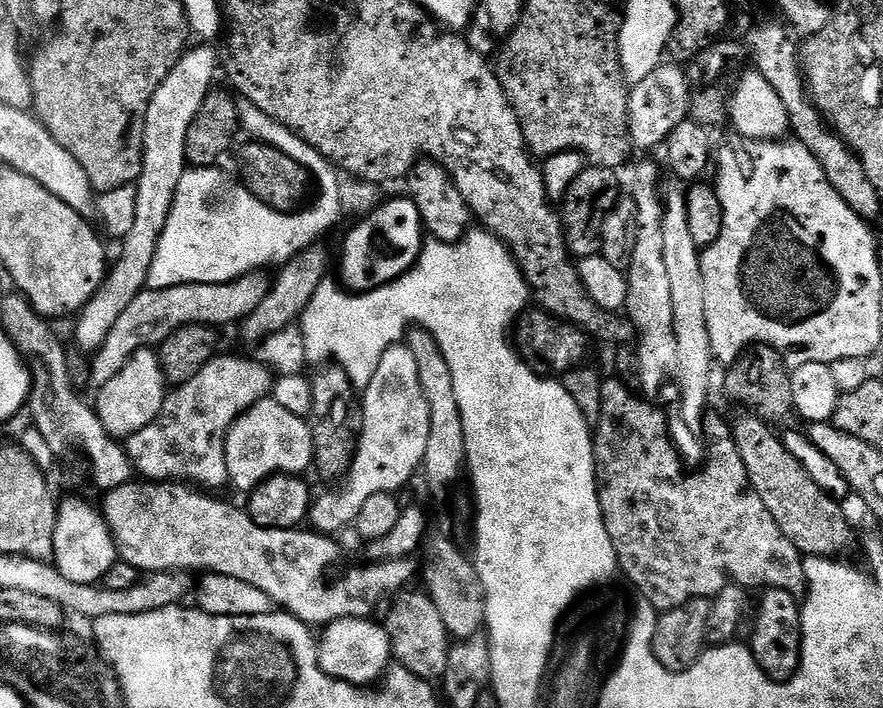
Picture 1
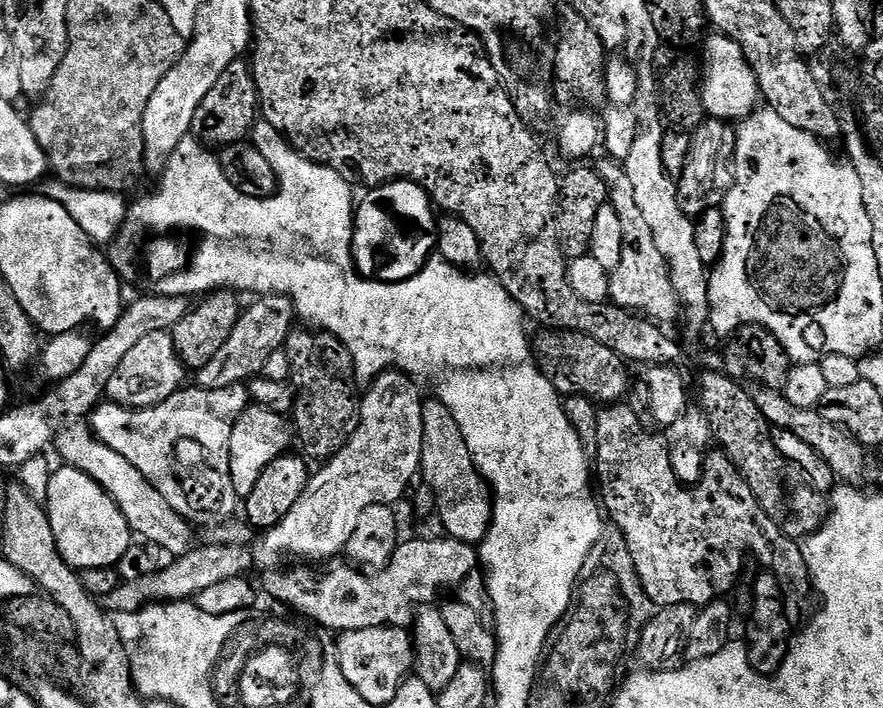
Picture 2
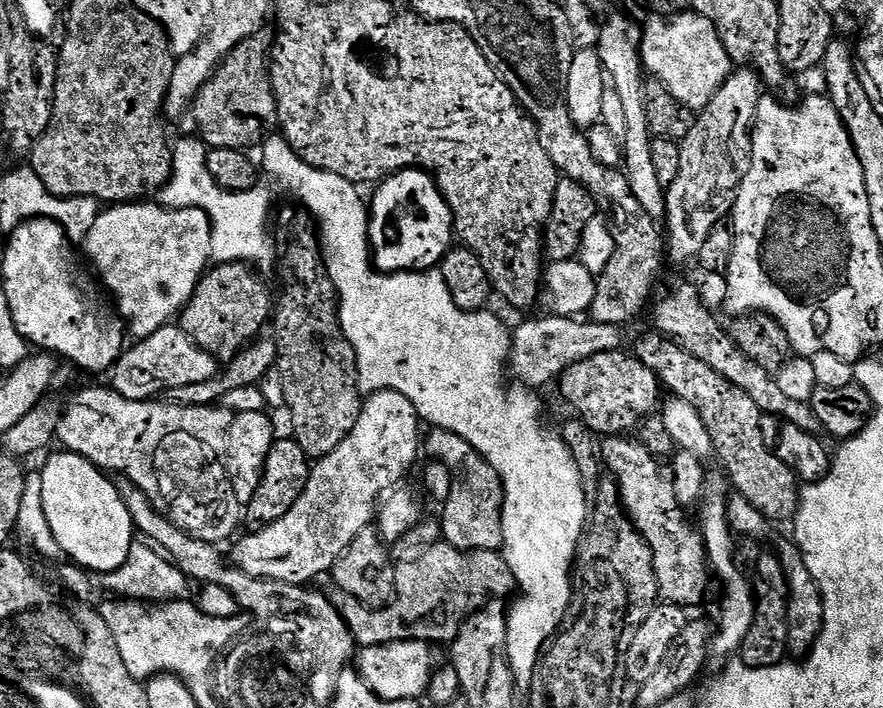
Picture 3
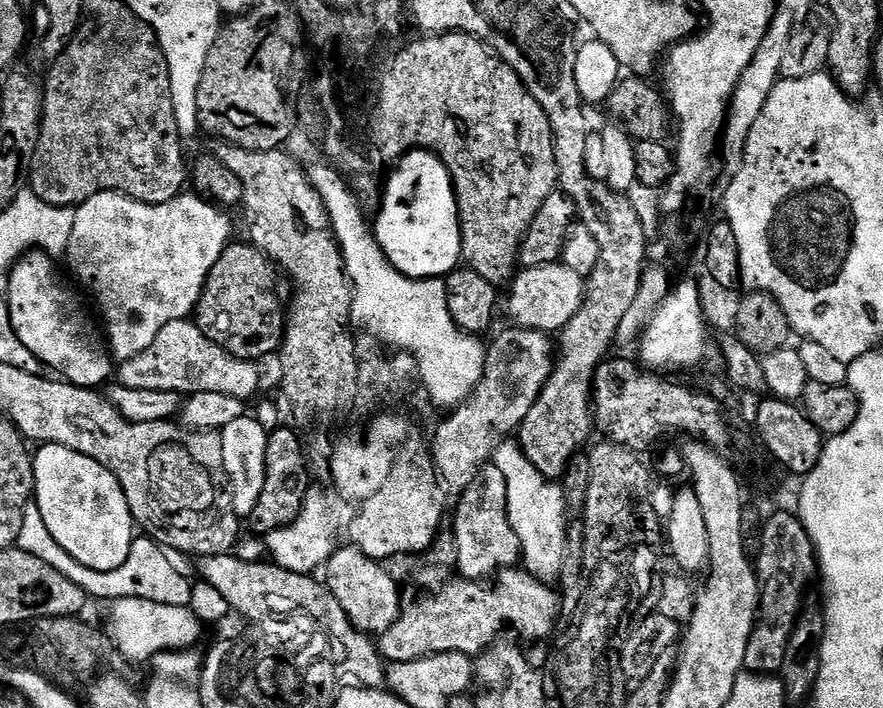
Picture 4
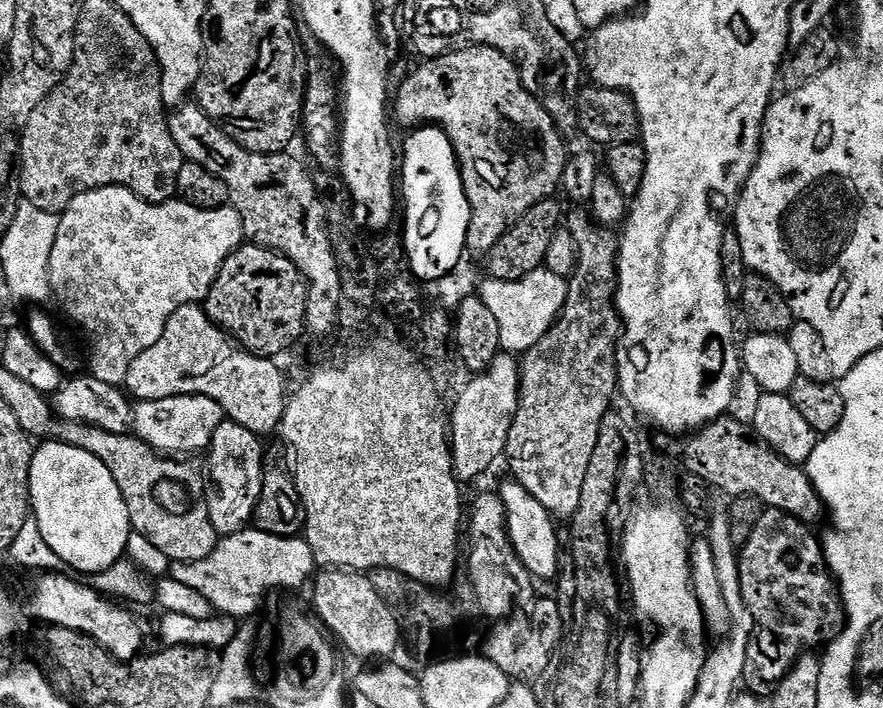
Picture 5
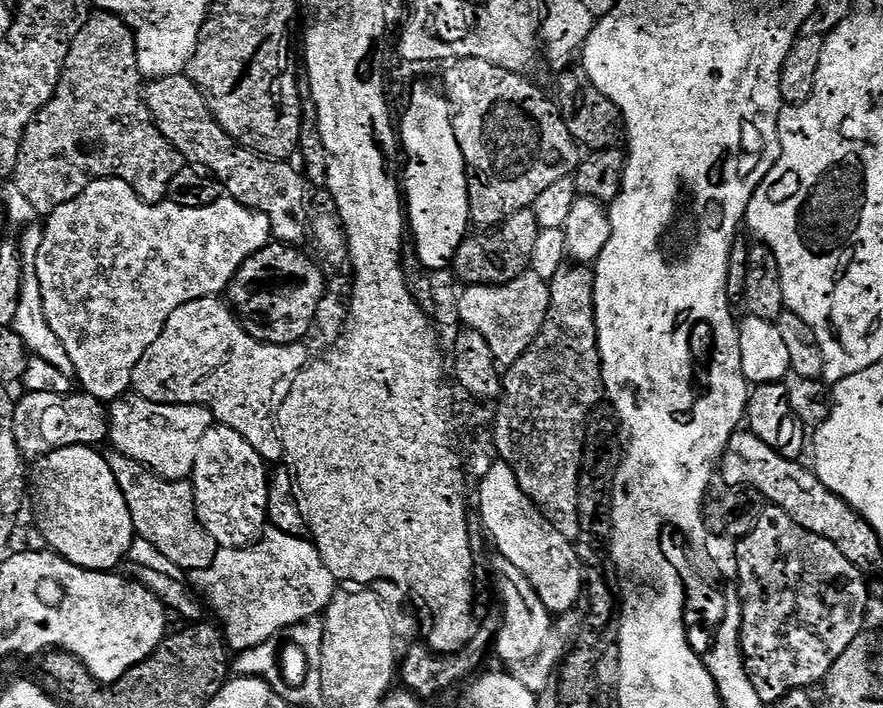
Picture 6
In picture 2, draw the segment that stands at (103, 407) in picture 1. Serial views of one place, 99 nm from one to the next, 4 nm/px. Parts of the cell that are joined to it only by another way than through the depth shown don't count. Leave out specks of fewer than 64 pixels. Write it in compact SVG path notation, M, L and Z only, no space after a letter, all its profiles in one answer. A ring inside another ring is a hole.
M168 332L146 334L146 338L134 342L126 358L122 358L118 370L114 370L106 396L111 403L120 404L123 408L153 408L180 391L185 383L184 375L186 369L174 350L171 335Z

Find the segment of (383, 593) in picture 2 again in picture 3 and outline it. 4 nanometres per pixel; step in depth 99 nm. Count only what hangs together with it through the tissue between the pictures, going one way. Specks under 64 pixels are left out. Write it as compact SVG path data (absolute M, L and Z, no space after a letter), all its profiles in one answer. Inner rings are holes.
M439 543L433 548L426 549L417 558L416 564L408 564L404 570L402 568L402 587L394 601L385 608L370 608L358 598L341 590L331 593L332 604L345 620L346 626L352 631L355 643L360 648L382 646L403 640L423 640L431 646L451 645L452 641L458 638L458 632L462 630L462 626L470 616L475 612L481 612L491 600L504 600L507 599L506 596L513 595L516 579L499 551L464 552L460 548L455 548L453 544Z

